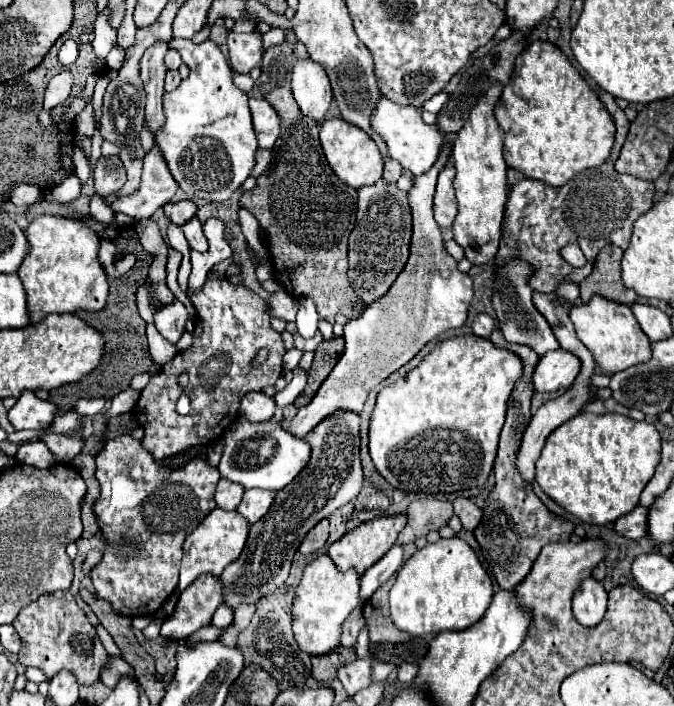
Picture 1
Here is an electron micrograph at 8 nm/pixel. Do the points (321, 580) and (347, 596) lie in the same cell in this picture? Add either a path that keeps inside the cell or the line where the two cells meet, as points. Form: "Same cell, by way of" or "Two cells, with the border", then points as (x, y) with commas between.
Same cell, by way of (334, 583)

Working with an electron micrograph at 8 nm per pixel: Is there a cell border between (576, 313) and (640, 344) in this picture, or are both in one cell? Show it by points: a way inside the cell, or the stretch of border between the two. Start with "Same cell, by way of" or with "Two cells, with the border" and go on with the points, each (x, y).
Same cell, by way of (625, 331)

